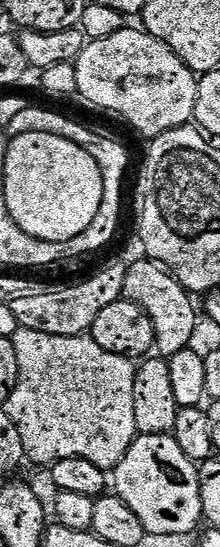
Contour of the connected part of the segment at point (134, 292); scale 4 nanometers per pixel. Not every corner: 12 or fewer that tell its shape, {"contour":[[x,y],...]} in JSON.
{"contour":[[159,262],[134,263],[123,301],[138,304],[167,360],[188,349],[194,298]]}

